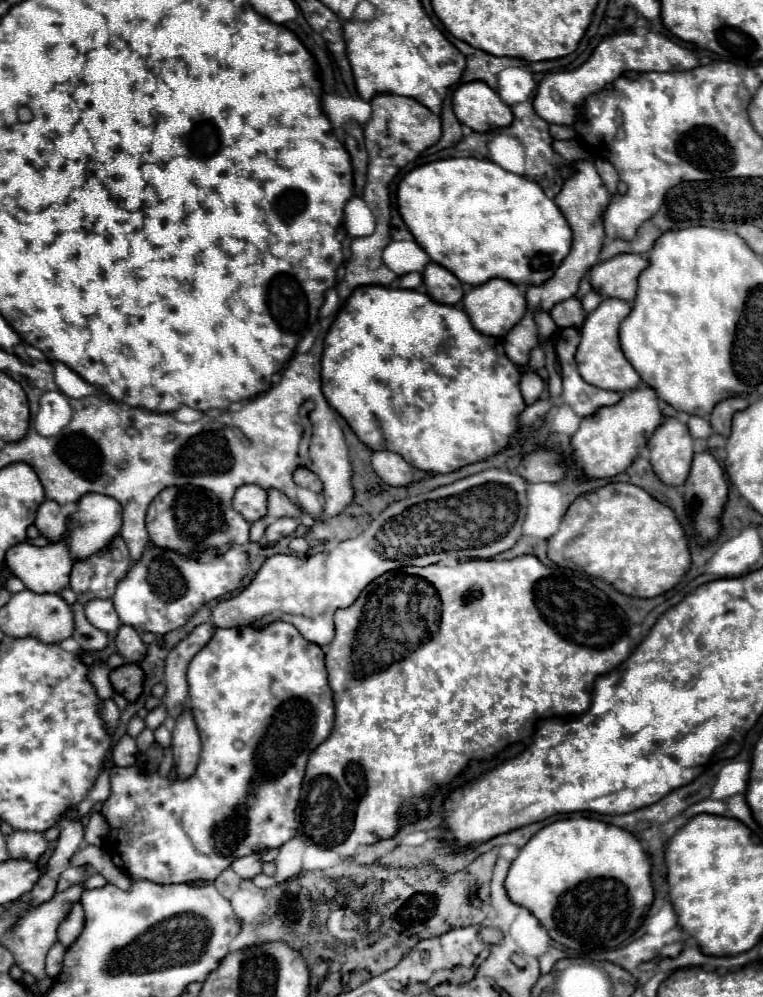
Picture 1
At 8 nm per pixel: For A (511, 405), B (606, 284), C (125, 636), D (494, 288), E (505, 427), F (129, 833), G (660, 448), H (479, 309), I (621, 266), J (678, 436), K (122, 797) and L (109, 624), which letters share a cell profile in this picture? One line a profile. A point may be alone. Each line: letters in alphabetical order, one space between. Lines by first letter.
A E
B I
C
D H
F K
G J
L

